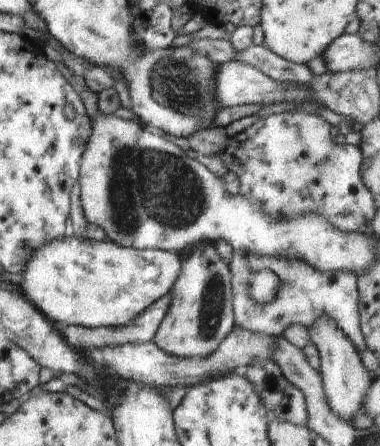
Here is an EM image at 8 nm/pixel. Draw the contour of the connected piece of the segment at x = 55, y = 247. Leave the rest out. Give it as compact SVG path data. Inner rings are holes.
M74 236L60 237L36 249L24 267L22 282L16 288L55 325L83 326L88 329L118 328L134 321L154 301L170 293L180 271L182 261L176 253L120 246L108 239L96 242Z

